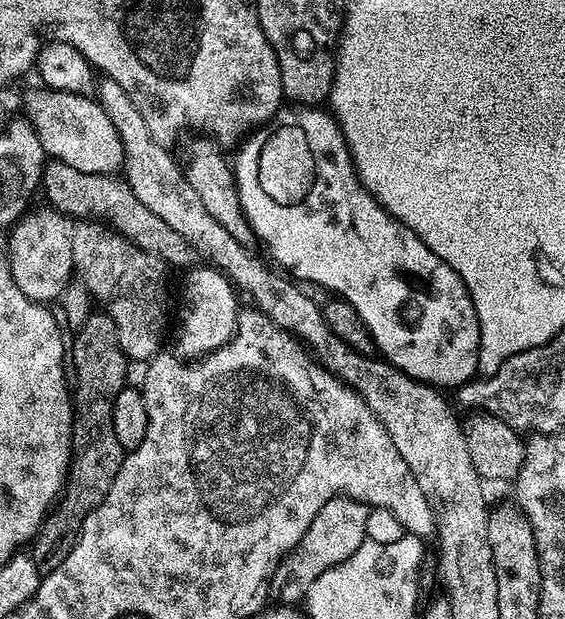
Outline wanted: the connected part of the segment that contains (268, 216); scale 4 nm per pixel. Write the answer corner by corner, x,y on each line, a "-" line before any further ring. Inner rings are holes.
295,108
292,110
295,111
293,111
291,114
291,127
279,126
276,128
276,130
269,131
267,134
267,139
265,139
264,142
262,142
262,140
259,138
252,137
250,139
252,142
249,143
248,146
240,145
238,147
238,150
240,149
239,159
236,161
234,160
233,162
235,184
239,187
239,203
243,209
243,214
247,218
247,223
251,225
252,233
257,238
260,238
260,240
263,241
265,245
267,245
268,252
271,253
272,256
275,257
276,260
284,266
282,269
286,271
286,273
290,275
292,279
298,280
303,284
308,284
307,282
316,282
317,285
324,286
324,288
327,290
335,290
331,292
334,292
336,295
338,295
338,297
342,298
344,302
353,304
353,308
357,308
357,312
361,316
361,320
364,322
364,324
366,324
366,326
369,328
369,332
373,336
376,351
378,351
378,353
382,355
386,361
390,362
391,365
398,368
398,370
405,372
411,378
416,378
419,382
426,382
428,386
434,386
436,388
444,388
443,386
452,386
452,388
458,388
472,381
472,379
476,377
479,368
479,321
477,320
477,312
475,311
475,305
471,299
471,294
469,291
467,291
467,285
463,283
461,276
457,276
457,272
453,272
453,268
451,265
449,265
448,262
442,262
440,258
436,256
434,252
428,248
428,246
426,246
424,242
420,240
419,237
417,237
409,227
404,226
403,223
396,220
396,218
391,217
391,215
388,214
382,206
380,206
379,202
376,201
376,199
372,197
372,195
368,193
366,189
364,189
363,183
359,181
359,177
355,172
355,165
351,161
351,154
347,151
347,142
344,141
343,134
339,131
339,125
335,121
334,117
332,117
332,115
323,108

